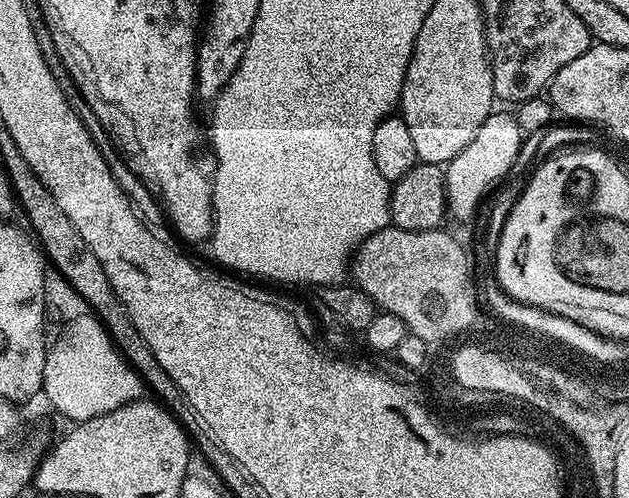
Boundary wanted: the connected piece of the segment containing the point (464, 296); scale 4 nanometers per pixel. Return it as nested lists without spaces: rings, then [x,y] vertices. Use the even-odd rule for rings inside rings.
[[[391,225],[383,227],[378,233],[366,236],[350,264],[355,286],[365,291],[381,312],[398,317],[411,334],[422,337],[429,345],[443,344],[449,332],[469,325],[473,317],[472,293],[475,285],[468,255],[463,245],[444,230],[407,231]]]

